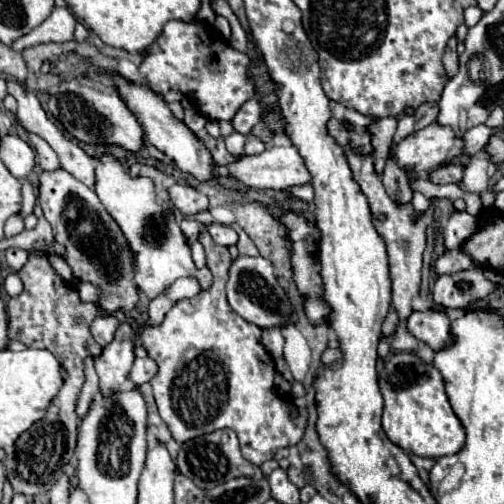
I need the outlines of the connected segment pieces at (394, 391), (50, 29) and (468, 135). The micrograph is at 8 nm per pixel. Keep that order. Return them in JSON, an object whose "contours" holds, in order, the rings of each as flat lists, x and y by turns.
{"contours":[[[395,352,379,374,379,388,385,400,383,430,391,442,425,458,441,458,463,448,465,430,447,400,445,384,433,364,425,364,411,352]],[[55,8,41,26,37,26,33,32,13,42,13,48,23,50,27,46,45,44,45,42,69,42,73,40,75,22,77,22,75,16,67,8]],[[477,126,477,128,471,128,469,132,465,132,463,136,463,154,465,156,475,156,479,154,487,142,491,138,491,128,487,126]]]}

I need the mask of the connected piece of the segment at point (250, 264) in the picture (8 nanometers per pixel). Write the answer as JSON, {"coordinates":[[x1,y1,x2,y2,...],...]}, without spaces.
{"coordinates":[[239,256,229,270,229,280,227,280,227,300,229,306,247,322,271,330,271,328,283,328,285,324,291,322,293,308,289,304,287,292,279,286,273,264,261,256,251,258,251,256]]}

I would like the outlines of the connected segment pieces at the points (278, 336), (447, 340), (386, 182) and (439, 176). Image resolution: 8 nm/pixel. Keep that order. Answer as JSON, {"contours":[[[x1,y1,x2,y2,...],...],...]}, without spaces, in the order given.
{"contours":[[[279,330,277,332,263,332,263,346,277,360,277,358,283,356,285,338,283,338,283,334]],[[413,312,409,318,409,332,429,344,435,352,451,344,451,320,443,312]],[[389,160,385,164,383,186,385,186,387,194,391,196,391,200,397,204,407,204,413,198,413,190,409,188,407,174,401,172,401,168,397,168,397,164,393,164,393,160]],[[447,164,447,166,441,166,441,168,435,168,431,174,429,174,429,180,435,182,435,184,459,184,463,180,463,166,461,164]]]}

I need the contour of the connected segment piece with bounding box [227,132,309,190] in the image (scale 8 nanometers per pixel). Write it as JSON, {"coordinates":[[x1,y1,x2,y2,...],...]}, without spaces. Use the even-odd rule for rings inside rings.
{"coordinates":[[282,132,277,133,270,142,271,148,267,148,263,154,257,156,243,156,239,162,229,164,227,170,231,172,233,178,237,178,239,182,247,184,249,188,255,190,287,190,291,186,299,186,299,184,307,184,309,182,309,170,305,168,305,164,301,164,301,156,297,156,297,148,291,146,291,141]]}

